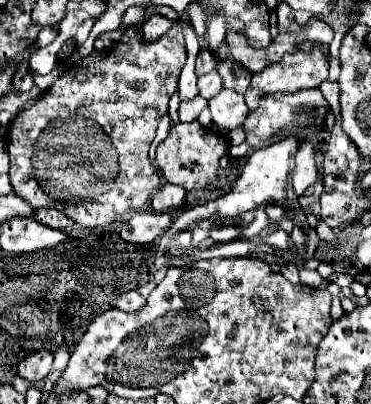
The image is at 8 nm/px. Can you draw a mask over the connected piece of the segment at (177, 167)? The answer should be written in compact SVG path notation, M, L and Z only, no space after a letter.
M193 120L189 124L179 122L177 126L173 126L169 136L157 146L157 152L155 152L163 178L169 184L183 186L185 190L205 189L217 179L219 161L223 154L227 154L227 140L221 134L217 134L209 128L203 128L197 120Z

